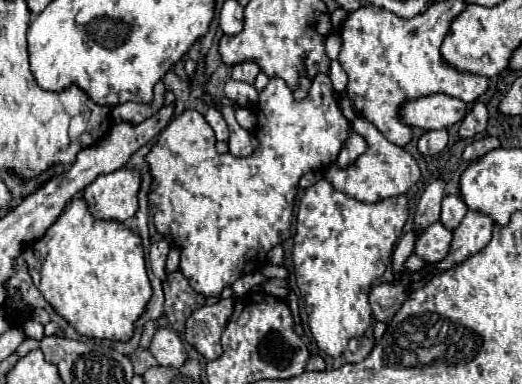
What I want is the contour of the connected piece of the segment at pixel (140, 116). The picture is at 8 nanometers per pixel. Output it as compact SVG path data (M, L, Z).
M158 82L154 88L154 102L152 104L138 104L138 102L118 104L112 110L112 122L114 124L120 124L120 122L140 124L140 122L144 122L148 116L156 114L164 106L164 94L166 94L166 88L162 82Z

